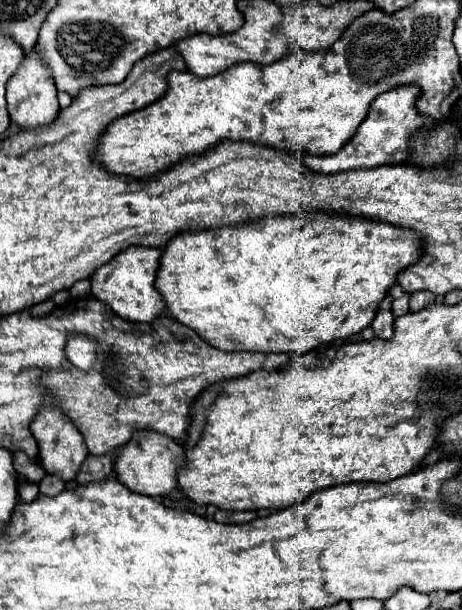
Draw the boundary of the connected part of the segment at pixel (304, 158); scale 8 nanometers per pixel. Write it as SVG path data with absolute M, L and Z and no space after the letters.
M403 85L399 89L391 89L379 95L371 103L367 117L363 119L363 125L359 125L359 129L355 131L355 137L351 137L351 141L347 141L347 145L343 145L339 153L325 155L325 157L323 155L311 157L311 155L301 153L299 155L301 163L307 165L315 173L339 173L339 171L349 171L349 169L371 169L371 167L379 167L385 163L397 165L397 163L407 161L411 153L413 131L420 127L433 129L438 124L433 117L423 117L423 113L415 113L415 97L419 97L419 89L415 89L415 85Z

